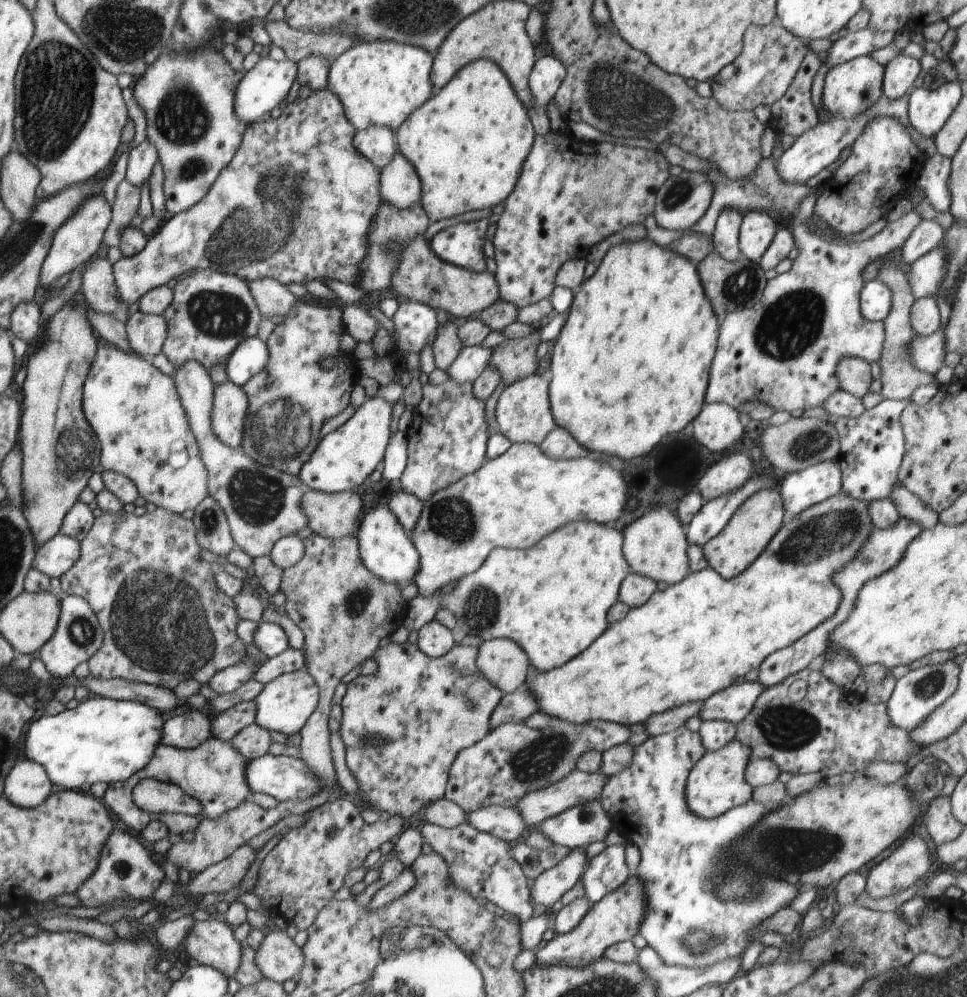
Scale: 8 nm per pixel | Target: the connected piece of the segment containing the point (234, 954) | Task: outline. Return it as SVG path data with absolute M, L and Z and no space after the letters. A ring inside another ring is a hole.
M216 915L204 922L195 920L186 938L186 952L200 965L217 969L226 979L231 979L241 968L244 948L233 930L224 918Z

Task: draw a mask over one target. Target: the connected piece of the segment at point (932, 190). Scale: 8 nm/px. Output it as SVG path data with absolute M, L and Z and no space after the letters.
M934 154L932 158L926 158L921 168L916 186L922 188L927 202L942 214L948 214L951 208L951 189L949 179L951 176L950 158Z

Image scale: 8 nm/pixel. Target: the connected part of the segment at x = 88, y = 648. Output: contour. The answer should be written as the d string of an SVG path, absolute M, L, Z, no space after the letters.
M67 595L59 602L59 606L62 611L59 615L58 630L52 639L40 648L40 659L52 677L57 678L68 676L80 662L88 662L92 656L95 656L103 646L105 636L94 610L83 597Z

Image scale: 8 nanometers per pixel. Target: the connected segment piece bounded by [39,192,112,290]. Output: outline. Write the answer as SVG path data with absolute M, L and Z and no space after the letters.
M102 192L100 195L87 199L87 202L81 205L63 226L57 229L47 258L40 270L40 286L45 290L51 290L60 277L72 273L98 250L98 246L102 242L102 236L104 236L104 232L112 221L111 210L112 207L110 207Z

